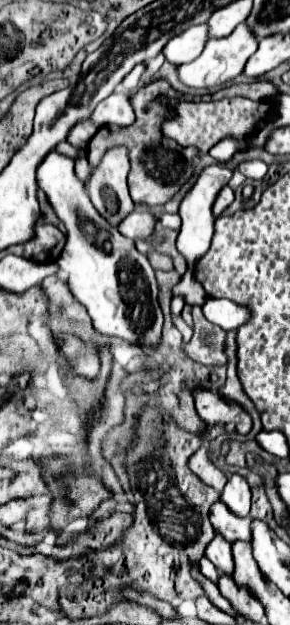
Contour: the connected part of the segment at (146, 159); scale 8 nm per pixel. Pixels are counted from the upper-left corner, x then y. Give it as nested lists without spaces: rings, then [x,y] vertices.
[[[164,77],[148,83],[146,87],[138,89],[136,93],[130,93],[130,105],[136,113],[136,121],[130,127],[118,127],[118,125],[102,127],[90,139],[88,149],[86,149],[86,157],[88,157],[90,165],[94,167],[96,157],[100,157],[108,147],[116,147],[116,145],[128,147],[130,163],[132,163],[132,169],[128,173],[128,189],[130,189],[132,201],[136,205],[150,205],[150,207],[164,205],[192,177],[192,157],[198,155],[198,149],[180,147],[176,141],[170,141],[170,139],[162,137],[158,127],[166,119],[166,109],[160,103],[156,103],[158,95],[178,97],[182,93],[172,89],[170,83]]]

